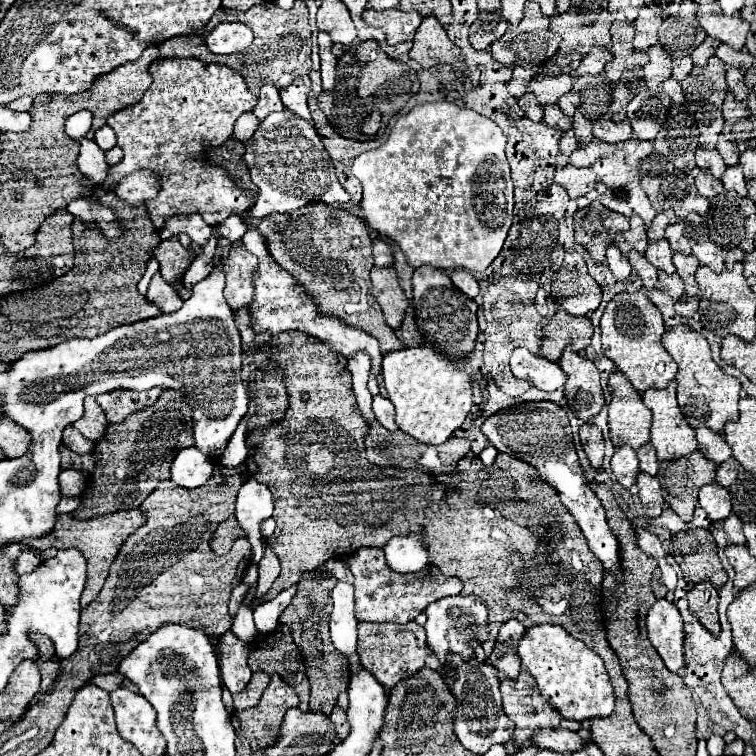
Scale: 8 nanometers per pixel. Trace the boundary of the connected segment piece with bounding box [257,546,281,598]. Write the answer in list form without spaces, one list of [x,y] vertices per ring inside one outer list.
[[[267,546],[265,548],[265,556],[259,562],[259,588],[257,588],[257,598],[261,598],[271,588],[271,584],[279,576],[279,570],[281,570],[281,566],[279,566],[277,554],[273,552],[271,546]]]

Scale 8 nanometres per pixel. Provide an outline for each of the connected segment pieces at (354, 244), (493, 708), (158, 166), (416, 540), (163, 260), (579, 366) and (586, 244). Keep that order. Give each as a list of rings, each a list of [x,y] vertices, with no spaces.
[[[319,202],[319,204],[303,206],[303,208],[299,208],[291,214],[271,214],[263,220],[255,220],[247,214],[245,222],[247,222],[249,228],[257,228],[267,238],[267,246],[269,246],[271,256],[275,258],[275,262],[279,266],[283,266],[291,276],[301,280],[301,284],[309,290],[309,294],[315,298],[315,302],[319,304],[319,308],[323,312],[331,312],[331,314],[339,316],[339,320],[343,318],[345,324],[355,326],[355,328],[371,334],[373,338],[377,338],[377,342],[381,346],[381,354],[403,348],[403,344],[397,340],[395,332],[385,324],[381,306],[375,300],[375,296],[371,294],[369,272],[375,266],[373,264],[373,250],[371,250],[369,230],[359,218],[351,216],[351,212],[347,212],[347,210],[331,208],[331,206]]]
[[[451,654],[449,664],[457,670],[455,682],[451,682],[451,692],[457,700],[457,716],[453,724],[459,742],[475,754],[485,754],[493,744],[507,744],[513,736],[515,724],[503,712],[497,670],[487,662],[479,662],[477,658],[473,658],[471,662],[463,662],[459,654]]]
[[[159,58],[149,66],[149,74],[153,76],[153,82],[143,100],[107,118],[107,124],[117,134],[117,146],[123,150],[125,156],[123,162],[117,164],[117,168],[109,168],[109,176],[105,182],[115,182],[117,178],[123,178],[143,168],[159,172],[161,190],[155,200],[147,202],[147,210],[151,214],[151,222],[155,224],[155,228],[163,228],[167,218],[179,214],[189,216],[193,212],[199,212],[201,216],[205,216],[205,222],[223,222],[231,214],[249,212],[255,206],[255,196],[249,190],[237,186],[237,182],[227,174],[227,170],[207,162],[205,150],[209,146],[221,146],[231,134],[241,142],[247,142],[255,134],[259,120],[251,110],[257,104],[257,96],[249,92],[245,80],[235,70],[223,64],[205,64],[197,58]]]
[[[415,534],[393,536],[385,544],[383,552],[387,566],[399,574],[419,572],[427,566],[427,548],[423,546],[423,540]]]
[[[177,238],[165,240],[159,244],[159,248],[155,250],[155,258],[161,264],[161,276],[167,284],[173,284],[177,294],[187,300],[191,298],[191,290],[187,290],[183,286],[183,274],[187,272],[187,268],[193,262],[193,256],[189,254],[187,248],[181,246],[181,242]]]
[[[571,348],[563,350],[559,366],[569,376],[565,382],[565,398],[569,408],[577,418],[587,422],[605,404],[603,388],[599,384],[599,370],[591,360],[581,358]]]
[[[591,202],[587,208],[577,210],[573,220],[575,240],[591,254],[595,264],[601,264],[605,260],[607,246],[613,244],[615,234],[627,230],[629,216],[605,210],[597,202]]]

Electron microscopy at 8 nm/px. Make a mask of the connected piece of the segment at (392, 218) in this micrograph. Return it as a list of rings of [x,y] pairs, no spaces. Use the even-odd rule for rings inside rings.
[[[451,102],[415,106],[409,114],[399,116],[383,146],[353,160],[351,170],[363,186],[363,198],[359,202],[361,220],[379,236],[391,238],[413,268],[431,264],[443,270],[465,268],[469,272],[483,272],[503,248],[507,222],[503,222],[503,226],[483,226],[483,222],[479,222],[475,202],[471,202],[471,198],[475,198],[475,174],[479,174],[483,162],[487,162],[487,166],[503,166],[505,142],[505,134],[493,120],[469,108],[459,108]]]

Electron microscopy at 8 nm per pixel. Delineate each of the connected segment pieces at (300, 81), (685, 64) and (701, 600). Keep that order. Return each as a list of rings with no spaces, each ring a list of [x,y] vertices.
[[[299,76],[299,78],[295,78],[295,82],[291,82],[291,86],[281,90],[281,102],[285,104],[287,110],[291,110],[291,112],[295,112],[301,118],[307,118],[311,122],[311,114],[307,108],[309,88],[311,88],[309,76]]]
[[[691,56],[679,58],[679,60],[675,60],[675,62],[673,62],[671,76],[673,76],[673,78],[675,78],[677,81],[682,81],[685,76],[689,76],[689,74],[691,74],[693,66],[695,66],[695,64],[693,64]]]
[[[699,582],[687,592],[687,600],[689,600],[691,612],[699,618],[699,622],[713,636],[719,636],[721,624],[719,624],[719,616],[717,616],[717,602],[719,602],[717,588],[711,582]]]

